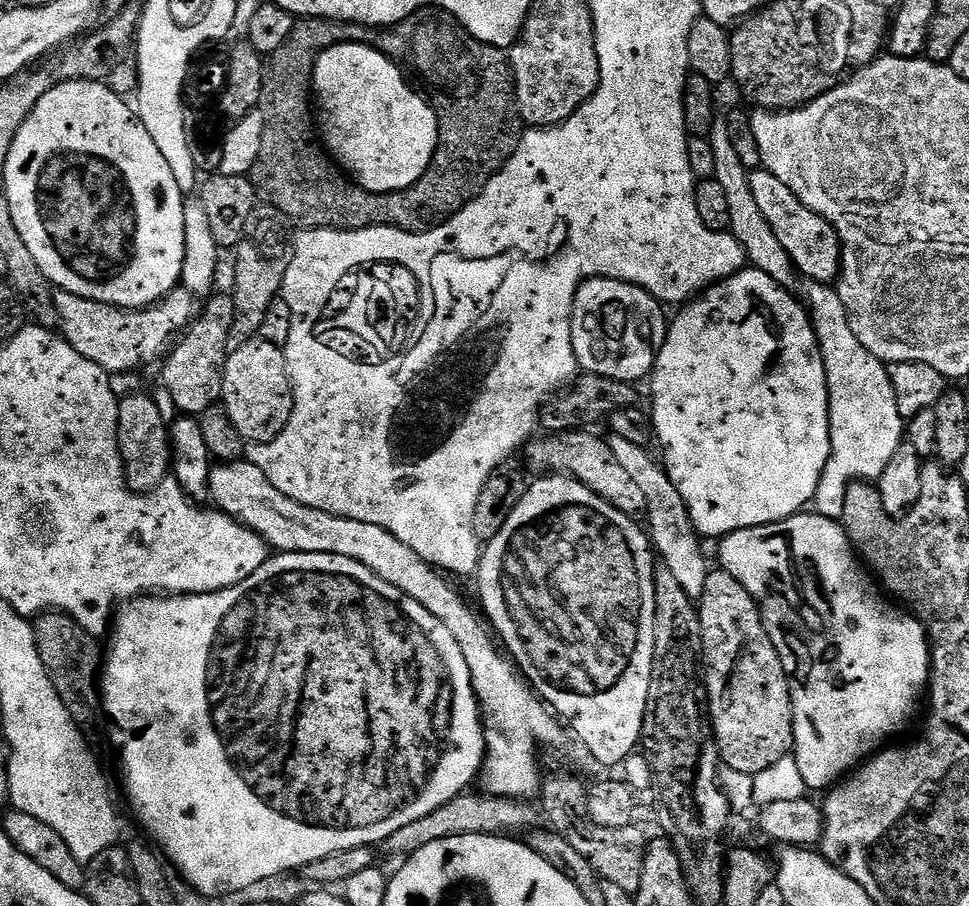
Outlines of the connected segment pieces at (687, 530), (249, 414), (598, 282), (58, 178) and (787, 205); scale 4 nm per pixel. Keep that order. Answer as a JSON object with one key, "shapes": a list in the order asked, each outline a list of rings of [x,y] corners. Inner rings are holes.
{"shapes":[[[[609,435],[607,441],[610,450],[614,450],[614,458],[618,458],[620,465],[630,474],[630,478],[634,478],[635,484],[642,489],[642,494],[646,494],[648,507],[646,524],[650,529],[655,555],[662,561],[663,567],[668,568],[670,574],[674,574],[678,586],[682,586],[682,590],[694,602],[699,601],[702,590],[706,586],[710,565],[704,557],[704,548],[700,545],[702,537],[692,524],[692,519],[688,517],[688,508],[684,504],[684,499],[678,494],[674,482],[670,482],[663,463],[657,457],[655,460],[648,448],[634,446],[634,442],[626,442],[626,438],[613,435]]],[[[257,338],[238,346],[238,350],[230,353],[224,363],[222,407],[243,440],[265,444],[285,432],[292,420],[293,406],[292,379],[288,377],[281,345]]],[[[595,276],[576,292],[572,307],[572,349],[585,373],[637,382],[649,375],[668,333],[669,317],[660,301],[646,290],[621,280]]],[[[71,80],[54,86],[54,90],[42,94],[30,118],[22,122],[22,130],[18,130],[18,138],[14,138],[14,146],[10,146],[10,158],[6,158],[6,170],[2,173],[2,180],[4,180],[2,194],[10,202],[10,214],[14,218],[14,226],[18,226],[18,234],[22,234],[22,242],[26,242],[26,250],[34,254],[34,262],[38,262],[38,270],[42,270],[42,274],[53,289],[78,294],[87,300],[109,304],[115,308],[149,308],[164,299],[180,284],[182,262],[186,256],[186,222],[184,221],[186,193],[178,190],[178,182],[174,182],[174,174],[166,158],[162,158],[158,146],[154,146],[154,138],[150,138],[146,126],[140,123],[129,101],[112,92],[107,83],[94,80]]],[[[756,170],[748,177],[750,194],[754,194],[754,202],[758,202],[758,210],[762,210],[762,218],[770,224],[774,238],[782,242],[782,250],[790,254],[797,273],[809,280],[817,280],[823,284],[832,284],[840,274],[840,239],[830,222],[822,218],[814,210],[810,210],[786,186],[786,182],[774,178],[766,170]]]]}

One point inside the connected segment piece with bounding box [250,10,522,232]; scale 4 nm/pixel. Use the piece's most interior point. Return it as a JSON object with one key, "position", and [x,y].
{"position":[469,85]}

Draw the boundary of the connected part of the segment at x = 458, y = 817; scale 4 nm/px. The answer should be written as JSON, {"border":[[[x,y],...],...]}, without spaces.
{"border":[[[468,790],[450,798],[450,802],[438,806],[438,810],[430,810],[430,814],[425,814],[423,818],[402,826],[402,830],[394,830],[394,834],[390,834],[390,838],[383,841],[382,848],[400,856],[399,858],[407,858],[418,850],[422,850],[422,846],[430,846],[430,842],[442,842],[442,838],[454,838],[462,834],[482,834],[483,836],[520,834],[516,832],[523,833],[525,830],[537,827],[538,812],[537,809],[535,812],[530,805],[528,800],[486,796]]]}

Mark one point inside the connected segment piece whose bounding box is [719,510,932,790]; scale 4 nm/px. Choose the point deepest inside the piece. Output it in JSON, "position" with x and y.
{"position":[856,665]}

